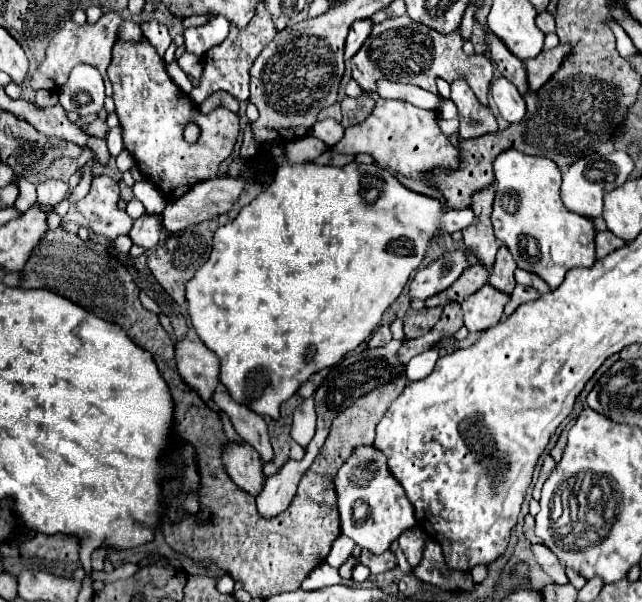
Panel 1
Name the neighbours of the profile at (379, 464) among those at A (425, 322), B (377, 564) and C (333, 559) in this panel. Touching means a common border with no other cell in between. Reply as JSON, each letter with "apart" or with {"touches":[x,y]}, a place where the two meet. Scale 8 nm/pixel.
{"A":"apart","B":{"touches":[374,553]},"C":{"touches":[350,538]}}

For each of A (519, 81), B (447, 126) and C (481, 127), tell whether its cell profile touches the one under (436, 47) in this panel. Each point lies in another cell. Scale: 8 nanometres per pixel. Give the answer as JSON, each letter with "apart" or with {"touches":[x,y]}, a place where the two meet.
{"A":{"touches":[490,58]},"B":"apart","C":{"touches":[470,88]}}

